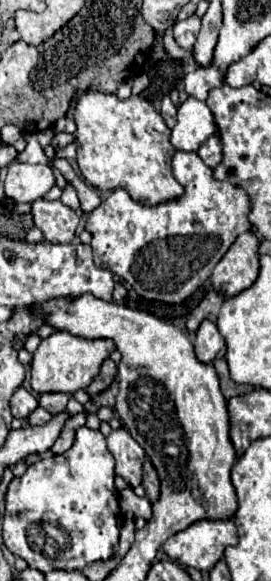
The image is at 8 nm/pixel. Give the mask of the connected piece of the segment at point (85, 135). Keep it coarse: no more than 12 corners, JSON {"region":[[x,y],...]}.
{"region":[[76,98],[76,162],[150,206],[184,192],[148,100]]}

